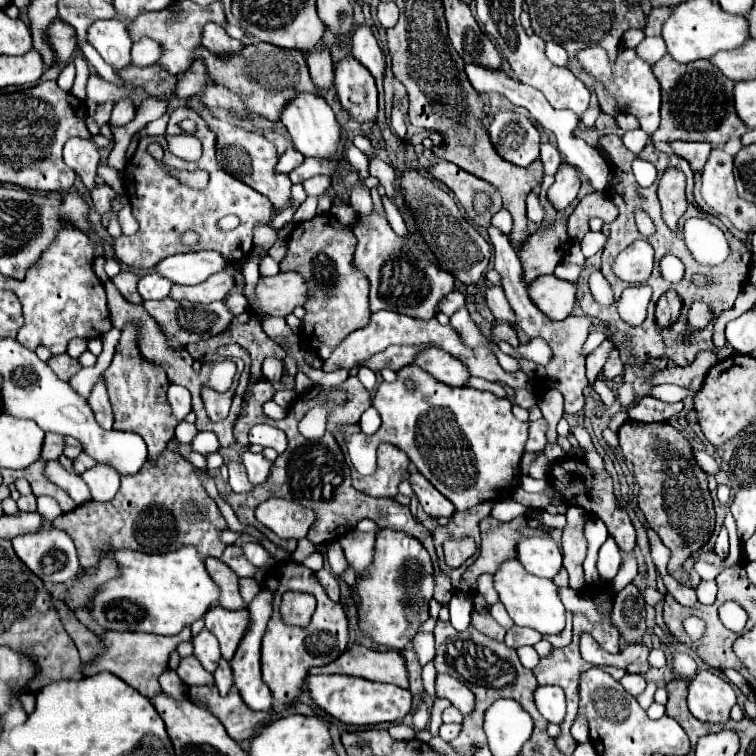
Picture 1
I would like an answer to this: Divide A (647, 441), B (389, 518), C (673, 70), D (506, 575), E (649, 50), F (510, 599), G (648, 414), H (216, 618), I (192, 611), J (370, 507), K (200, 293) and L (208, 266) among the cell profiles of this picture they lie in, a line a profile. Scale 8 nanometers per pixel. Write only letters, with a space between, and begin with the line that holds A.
A
B J
C
D F
E
G
H
I
K
L

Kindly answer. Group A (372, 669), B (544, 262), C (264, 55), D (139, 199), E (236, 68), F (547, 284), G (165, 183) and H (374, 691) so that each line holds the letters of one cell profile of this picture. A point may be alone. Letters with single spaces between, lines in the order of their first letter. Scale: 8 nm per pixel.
A
B
C E
D G
F
H

